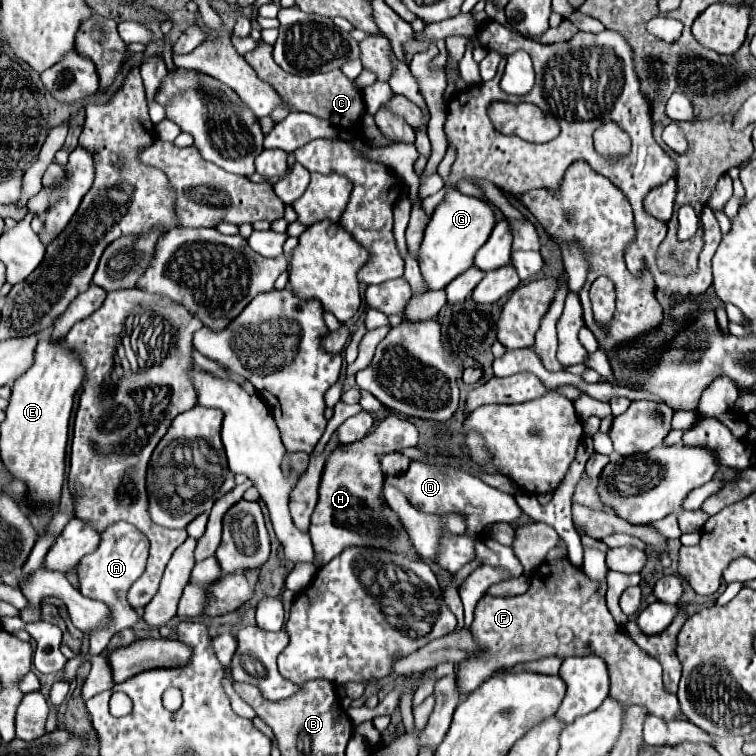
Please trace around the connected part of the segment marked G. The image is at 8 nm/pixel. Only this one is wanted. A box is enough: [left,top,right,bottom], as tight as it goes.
[419,190,495,290]

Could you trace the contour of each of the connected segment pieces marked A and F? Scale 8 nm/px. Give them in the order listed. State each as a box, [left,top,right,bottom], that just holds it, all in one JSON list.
[[79,522,149,657],[457,558,681,720]]

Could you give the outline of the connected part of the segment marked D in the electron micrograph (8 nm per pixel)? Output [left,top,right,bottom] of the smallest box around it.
[387,462,523,532]

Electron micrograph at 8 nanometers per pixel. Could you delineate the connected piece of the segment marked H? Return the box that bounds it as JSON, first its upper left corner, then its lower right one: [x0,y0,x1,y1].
[309,414,421,568]

